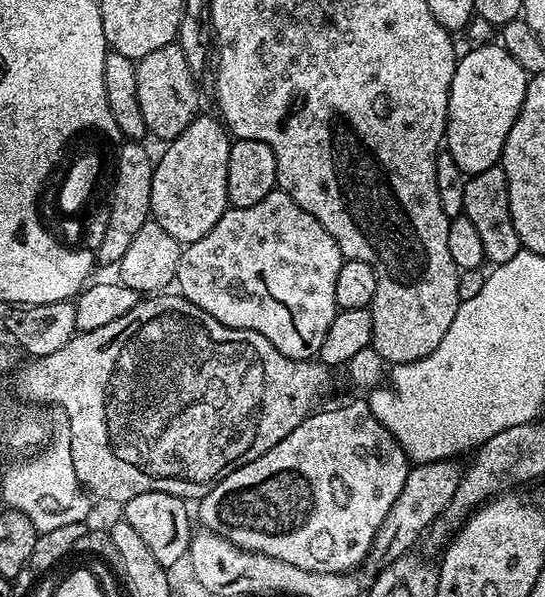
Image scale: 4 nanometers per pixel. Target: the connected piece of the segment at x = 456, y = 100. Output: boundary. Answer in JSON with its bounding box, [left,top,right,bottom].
[446,44,529,175]

